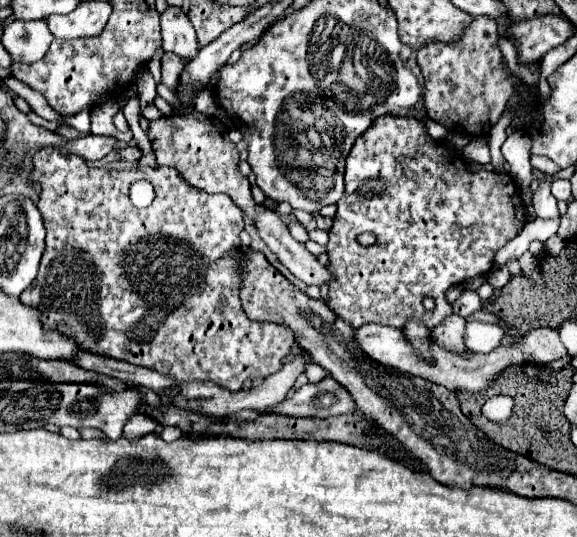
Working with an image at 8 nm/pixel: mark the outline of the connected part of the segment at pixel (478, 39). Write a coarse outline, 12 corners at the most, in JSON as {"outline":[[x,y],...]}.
{"outline":[[496,22],[418,50],[426,112],[488,134],[514,94]]}

